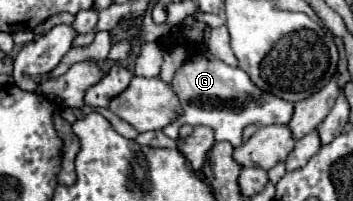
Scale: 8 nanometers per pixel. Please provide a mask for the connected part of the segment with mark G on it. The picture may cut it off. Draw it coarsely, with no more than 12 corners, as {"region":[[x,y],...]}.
{"region":[[210,51],[172,79],[184,113],[164,133],[206,125],[242,143],[246,125],[288,123],[294,105]]}

